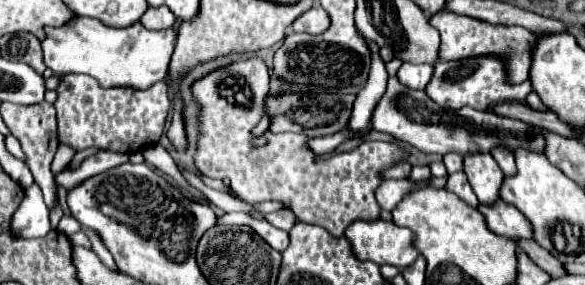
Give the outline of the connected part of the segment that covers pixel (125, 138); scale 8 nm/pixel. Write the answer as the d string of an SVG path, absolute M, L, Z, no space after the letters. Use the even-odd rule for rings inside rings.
M64 74L56 88L58 142L72 146L76 152L86 148L110 152L136 152L146 144L158 142L170 112L168 84L162 80L150 90L100 88L98 82L84 74Z

